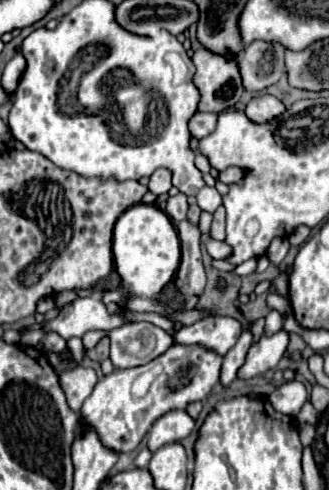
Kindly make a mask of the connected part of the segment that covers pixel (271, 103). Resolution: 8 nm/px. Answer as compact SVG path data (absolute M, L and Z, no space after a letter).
M259 95L259 97L253 97L247 103L245 115L251 121L255 121L255 123L265 123L265 121L281 115L281 111L285 111L285 105L277 97L273 97L273 95Z

